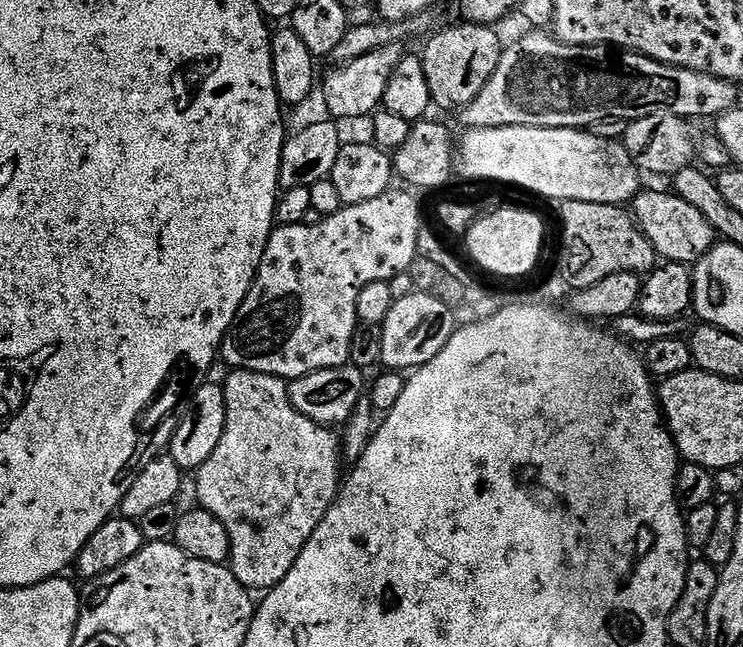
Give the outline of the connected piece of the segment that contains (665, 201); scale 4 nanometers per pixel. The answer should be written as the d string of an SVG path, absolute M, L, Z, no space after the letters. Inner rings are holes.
M641 191L631 201L631 211L634 213L636 223L644 231L644 237L650 242L650 246L654 246L661 261L694 266L714 247L717 234L708 219L694 206L690 206L690 202L686 202L671 191L668 192Z

